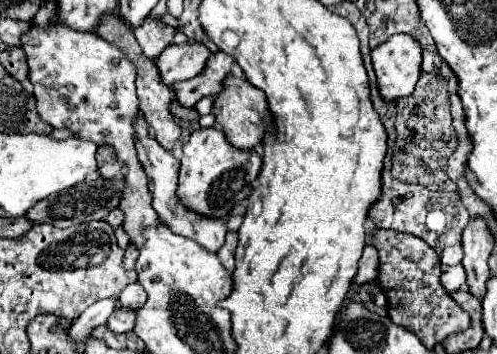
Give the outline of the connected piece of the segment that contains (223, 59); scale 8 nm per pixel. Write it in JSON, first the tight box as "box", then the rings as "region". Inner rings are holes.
{"box":[172,53,234,105],"region":[[[212,53],[202,73],[188,81],[180,81],[180,85],[174,85],[172,89],[176,89],[182,105],[196,105],[204,95],[218,95],[224,89],[226,77],[232,75],[232,65],[234,61],[226,53]]]}

